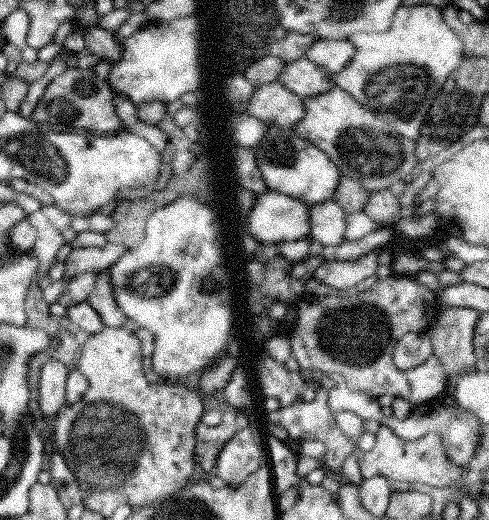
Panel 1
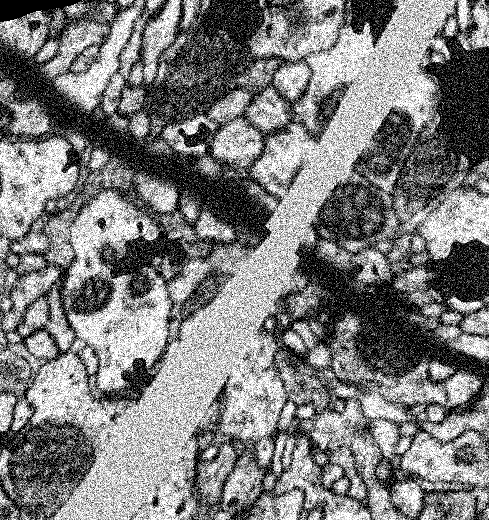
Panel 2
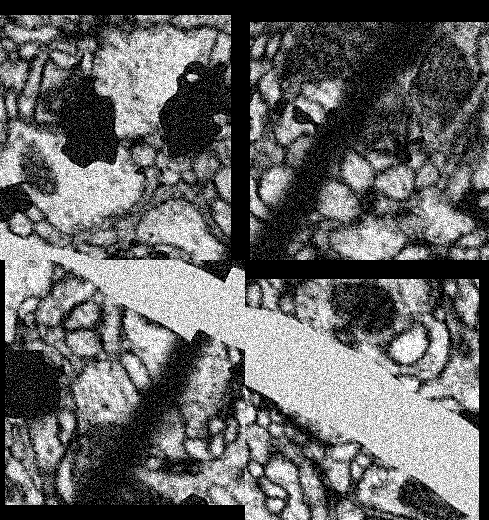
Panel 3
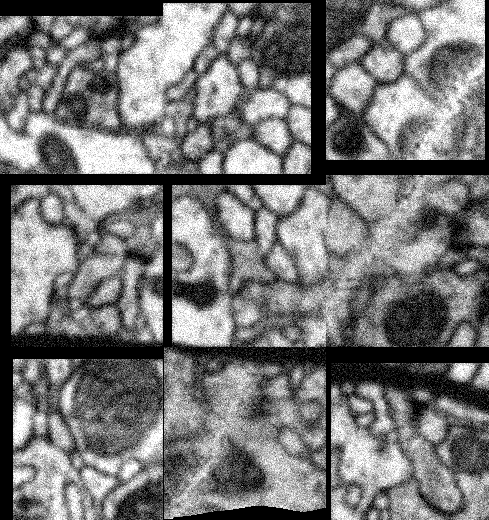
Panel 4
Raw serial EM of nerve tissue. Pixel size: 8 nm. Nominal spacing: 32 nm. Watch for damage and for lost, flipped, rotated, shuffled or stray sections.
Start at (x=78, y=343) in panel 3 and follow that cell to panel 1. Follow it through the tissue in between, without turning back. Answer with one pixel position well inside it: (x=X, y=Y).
(x=85, y=316)

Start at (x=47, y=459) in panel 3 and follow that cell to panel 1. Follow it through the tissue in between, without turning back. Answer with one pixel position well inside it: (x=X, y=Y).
(x=53, y=392)

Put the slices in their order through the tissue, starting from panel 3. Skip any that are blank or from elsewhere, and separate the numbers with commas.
3, 4, 2, 1

